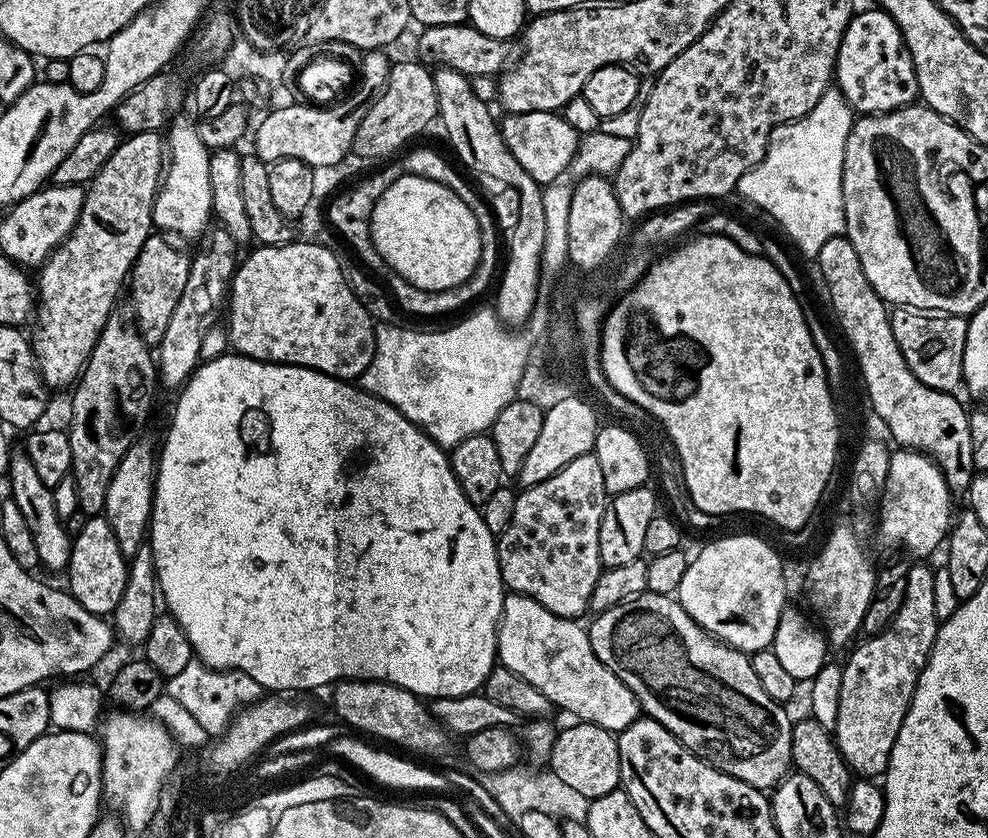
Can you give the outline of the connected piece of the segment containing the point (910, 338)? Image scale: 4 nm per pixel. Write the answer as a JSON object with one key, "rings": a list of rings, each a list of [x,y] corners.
{"rings":[[[903,306],[893,307],[890,315],[894,338],[898,338],[898,350],[902,350],[902,358],[906,358],[906,366],[910,366],[914,378],[934,390],[955,393],[964,379],[968,320],[963,316]]]}

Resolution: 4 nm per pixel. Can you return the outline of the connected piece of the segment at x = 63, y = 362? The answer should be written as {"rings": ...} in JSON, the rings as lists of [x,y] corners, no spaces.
{"rings":[[[133,132],[125,135],[120,141],[120,145],[114,150],[114,154],[110,154],[110,158],[106,158],[106,166],[102,166],[102,170],[98,170],[96,177],[87,185],[84,193],[84,201],[82,202],[82,210],[78,214],[78,222],[72,227],[72,232],[64,239],[48,255],[47,260],[39,265],[38,273],[40,277],[35,277],[34,288],[38,293],[38,303],[34,308],[34,321],[36,320],[36,329],[30,332],[30,343],[32,345],[32,352],[36,355],[36,366],[40,369],[40,377],[44,379],[45,384],[49,389],[56,390],[56,388],[67,389],[69,386],[75,385],[84,363],[88,361],[88,355],[94,350],[96,340],[100,336],[100,331],[106,326],[106,322],[110,318],[113,308],[117,307],[120,296],[120,291],[125,291],[126,281],[129,279],[132,264],[138,258],[138,254],[142,250],[142,242],[146,242],[148,236],[153,235],[154,225],[152,223],[152,207],[156,201],[156,194],[162,179],[162,173],[166,168],[166,144],[162,139],[160,132]]]}

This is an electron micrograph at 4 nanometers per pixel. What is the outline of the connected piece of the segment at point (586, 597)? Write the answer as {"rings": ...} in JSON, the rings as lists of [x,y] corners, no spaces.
{"rings":[[[594,454],[574,458],[558,474],[538,482],[538,486],[523,489],[514,502],[514,514],[510,526],[500,535],[496,542],[496,553],[500,559],[500,573],[504,579],[505,589],[509,593],[534,598],[546,610],[567,620],[580,618],[589,611],[590,594],[598,582],[602,565],[598,554],[598,530],[602,530],[602,514],[606,514],[610,503],[610,493],[602,478],[602,466]]]}

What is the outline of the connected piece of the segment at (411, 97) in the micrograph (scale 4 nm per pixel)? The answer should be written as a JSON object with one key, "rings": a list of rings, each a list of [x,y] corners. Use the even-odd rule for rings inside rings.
{"rings":[[[419,59],[393,63],[388,70],[388,81],[379,93],[363,109],[360,125],[354,134],[352,152],[364,160],[380,160],[396,152],[407,140],[424,132],[437,119],[438,96],[435,94],[433,73]]]}

